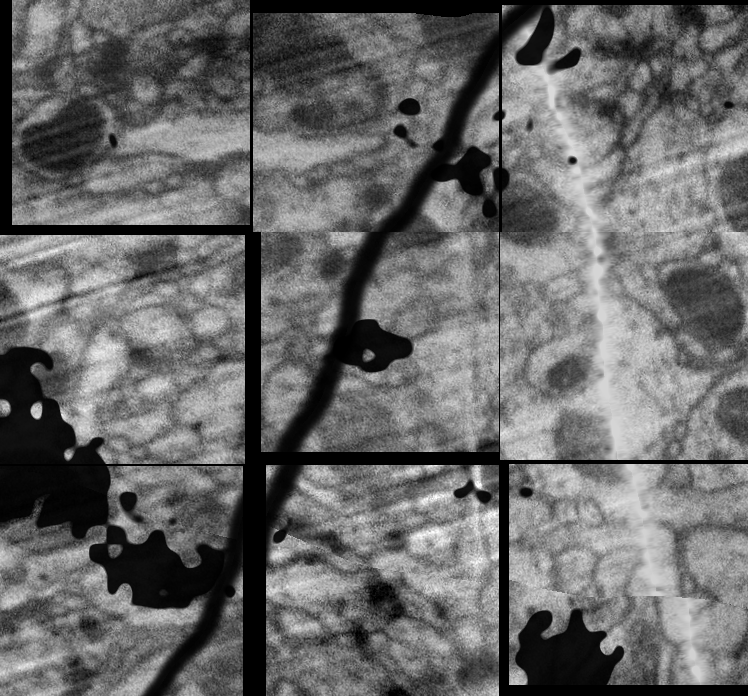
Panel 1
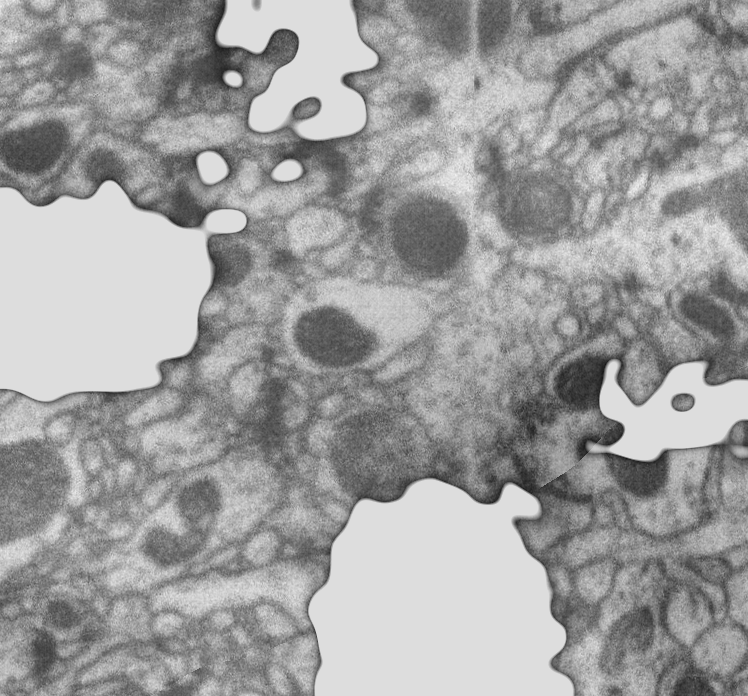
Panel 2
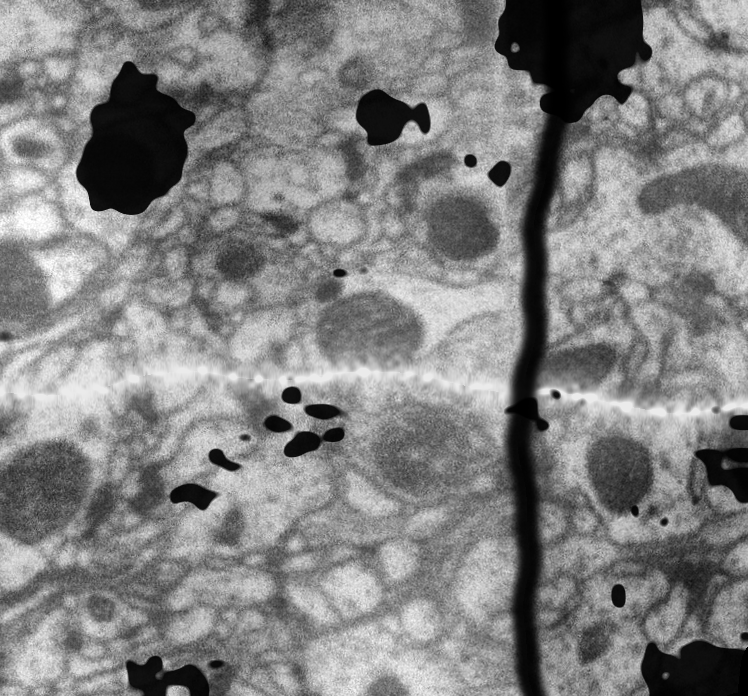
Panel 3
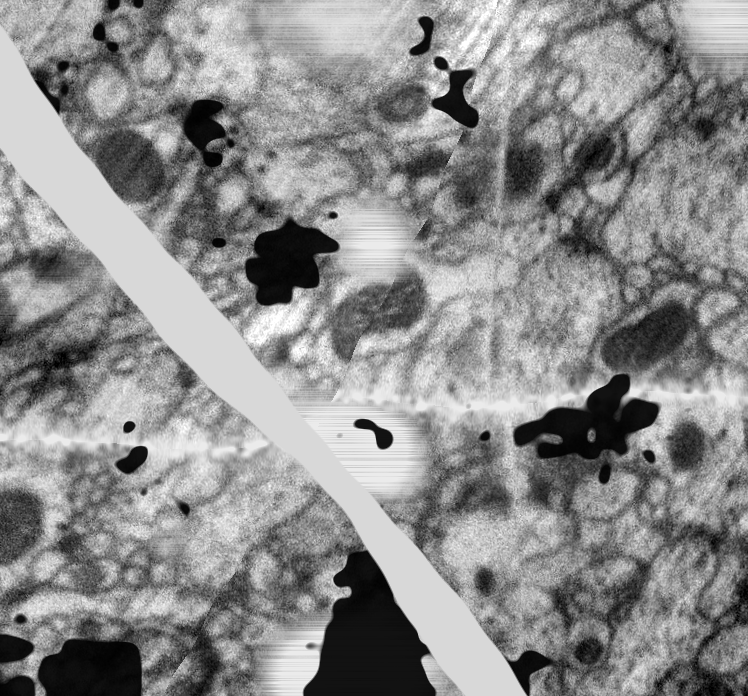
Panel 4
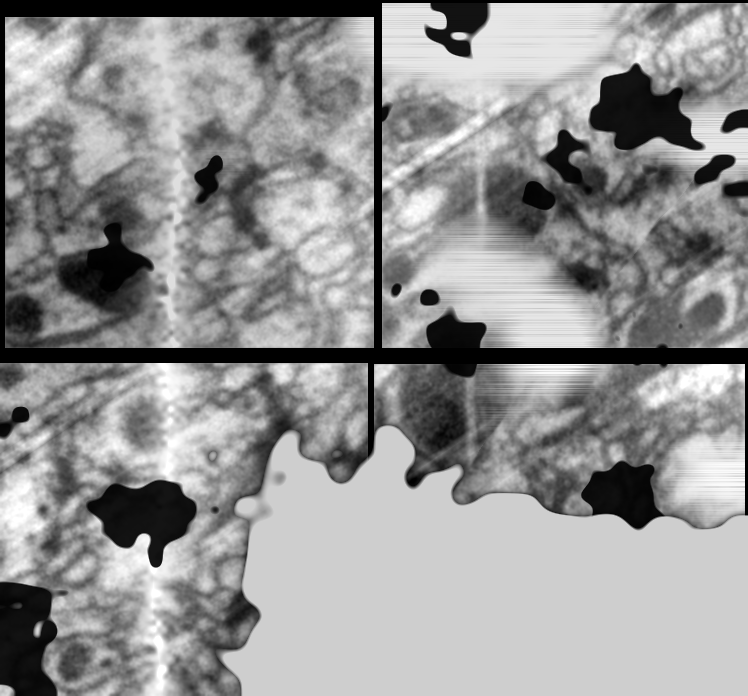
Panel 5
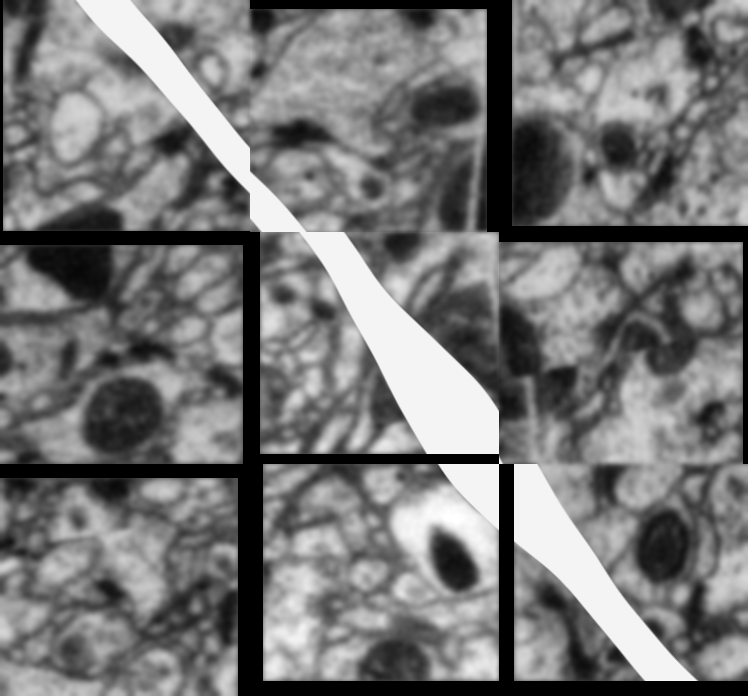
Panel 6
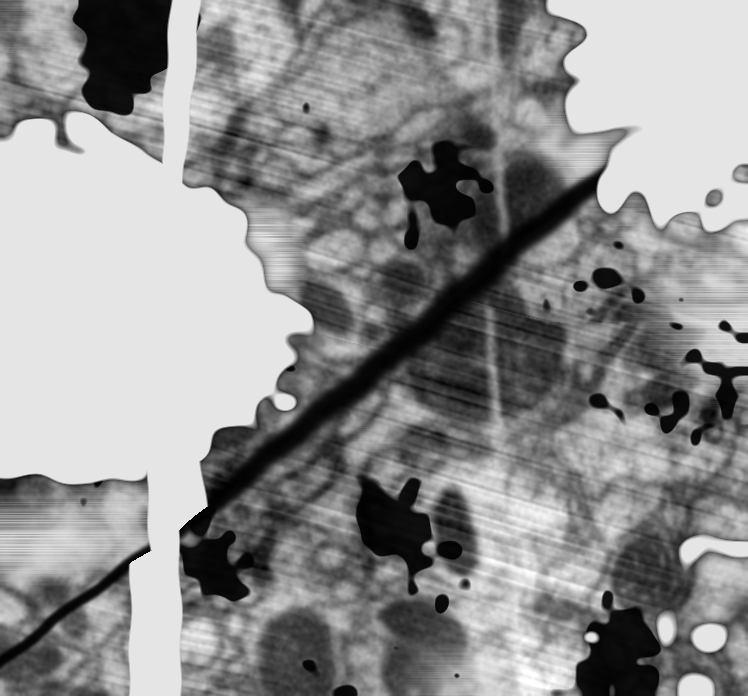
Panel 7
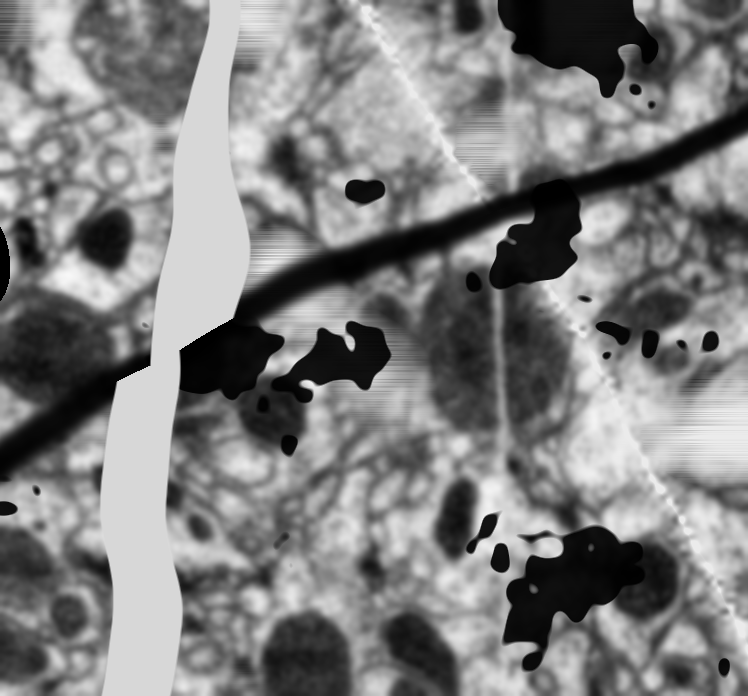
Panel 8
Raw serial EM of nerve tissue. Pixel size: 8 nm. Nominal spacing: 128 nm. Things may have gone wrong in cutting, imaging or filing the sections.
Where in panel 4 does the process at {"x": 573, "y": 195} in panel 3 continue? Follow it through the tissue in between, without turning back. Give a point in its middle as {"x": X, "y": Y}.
{"x": 642, "y": 127}

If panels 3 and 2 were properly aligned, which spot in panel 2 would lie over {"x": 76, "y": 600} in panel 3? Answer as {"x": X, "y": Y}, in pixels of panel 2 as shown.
{"x": 46, "y": 606}

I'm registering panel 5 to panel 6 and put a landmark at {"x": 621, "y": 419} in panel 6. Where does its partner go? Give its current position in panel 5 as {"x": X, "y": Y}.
{"x": 594, "y": 419}

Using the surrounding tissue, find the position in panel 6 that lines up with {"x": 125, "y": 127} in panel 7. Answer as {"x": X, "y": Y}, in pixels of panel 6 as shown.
{"x": 112, "y": 135}

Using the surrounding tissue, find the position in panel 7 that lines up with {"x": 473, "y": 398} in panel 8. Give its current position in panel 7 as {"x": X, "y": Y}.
{"x": 462, "y": 385}

